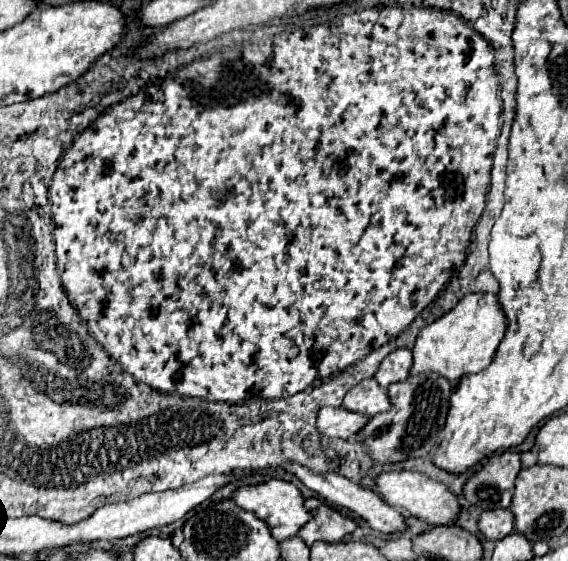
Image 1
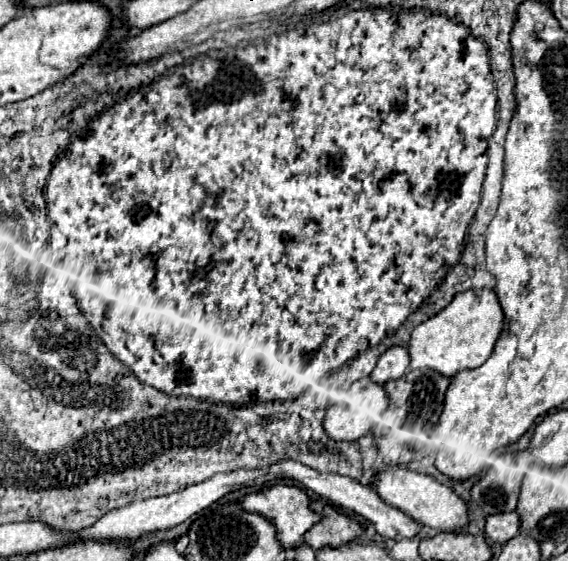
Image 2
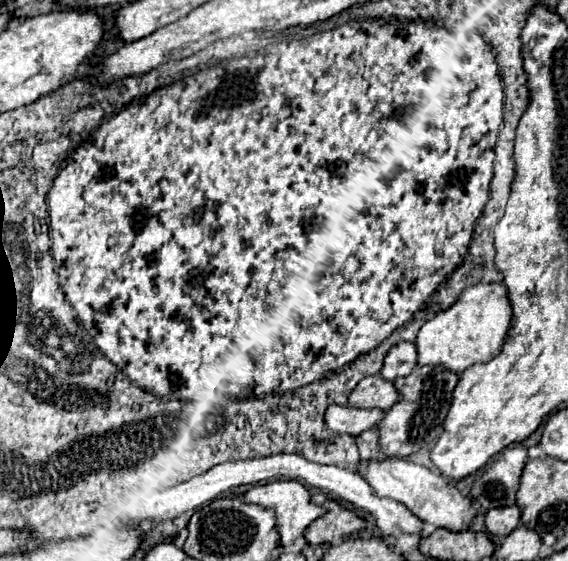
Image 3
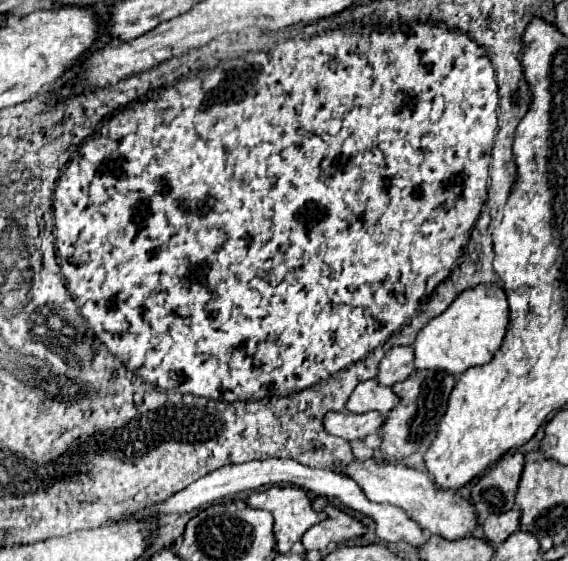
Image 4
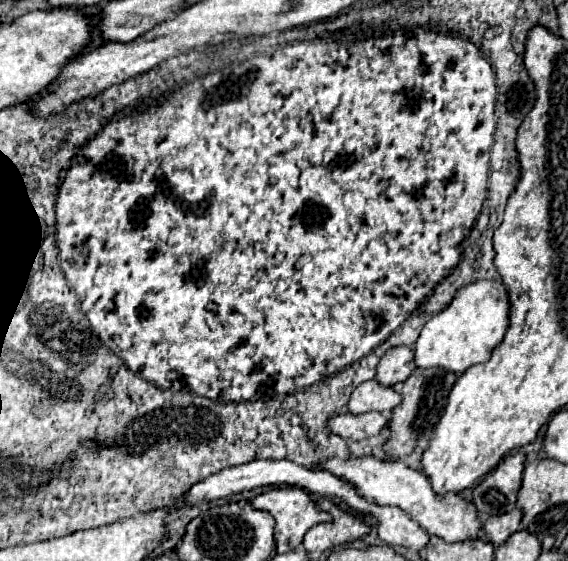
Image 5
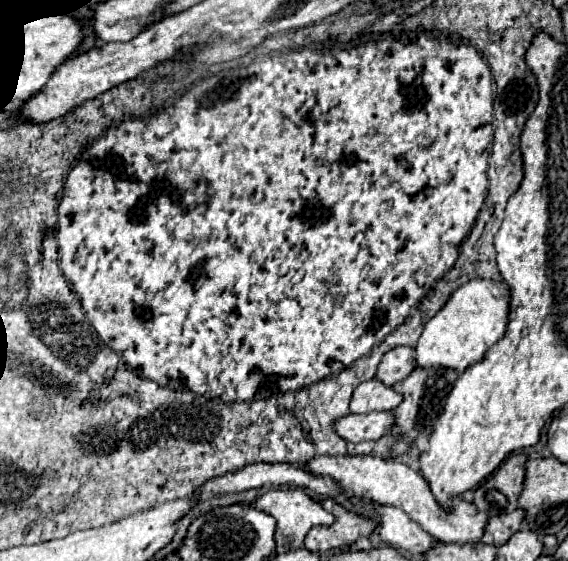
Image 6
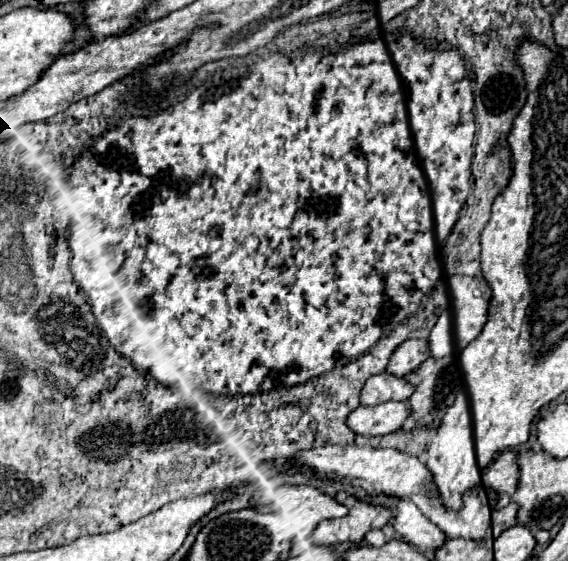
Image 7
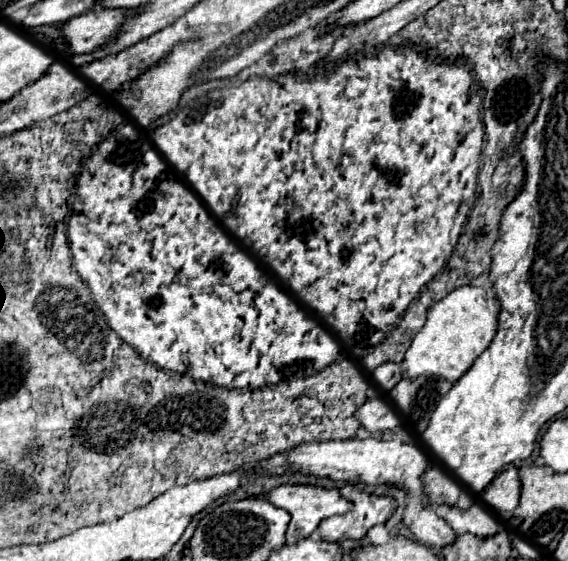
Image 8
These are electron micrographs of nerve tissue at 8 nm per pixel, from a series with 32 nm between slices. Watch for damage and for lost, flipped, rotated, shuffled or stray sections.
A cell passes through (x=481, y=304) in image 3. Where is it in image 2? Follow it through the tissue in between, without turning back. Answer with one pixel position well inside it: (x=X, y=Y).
(x=464, y=336)

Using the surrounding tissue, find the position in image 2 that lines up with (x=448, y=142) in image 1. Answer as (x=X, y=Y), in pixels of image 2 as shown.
(x=443, y=140)

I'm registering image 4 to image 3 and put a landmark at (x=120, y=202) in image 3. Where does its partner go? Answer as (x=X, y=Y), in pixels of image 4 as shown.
(x=123, y=197)

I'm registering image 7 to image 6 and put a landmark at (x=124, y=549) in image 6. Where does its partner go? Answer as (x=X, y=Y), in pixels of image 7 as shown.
(x=132, y=553)

